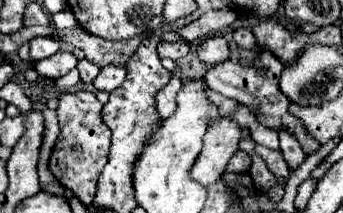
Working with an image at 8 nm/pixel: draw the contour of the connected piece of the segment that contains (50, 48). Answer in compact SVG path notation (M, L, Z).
M44 36L44 38L34 38L30 40L30 56L38 62L38 60L44 60L52 54L56 54L60 50L60 44L58 40L50 38L50 36Z

